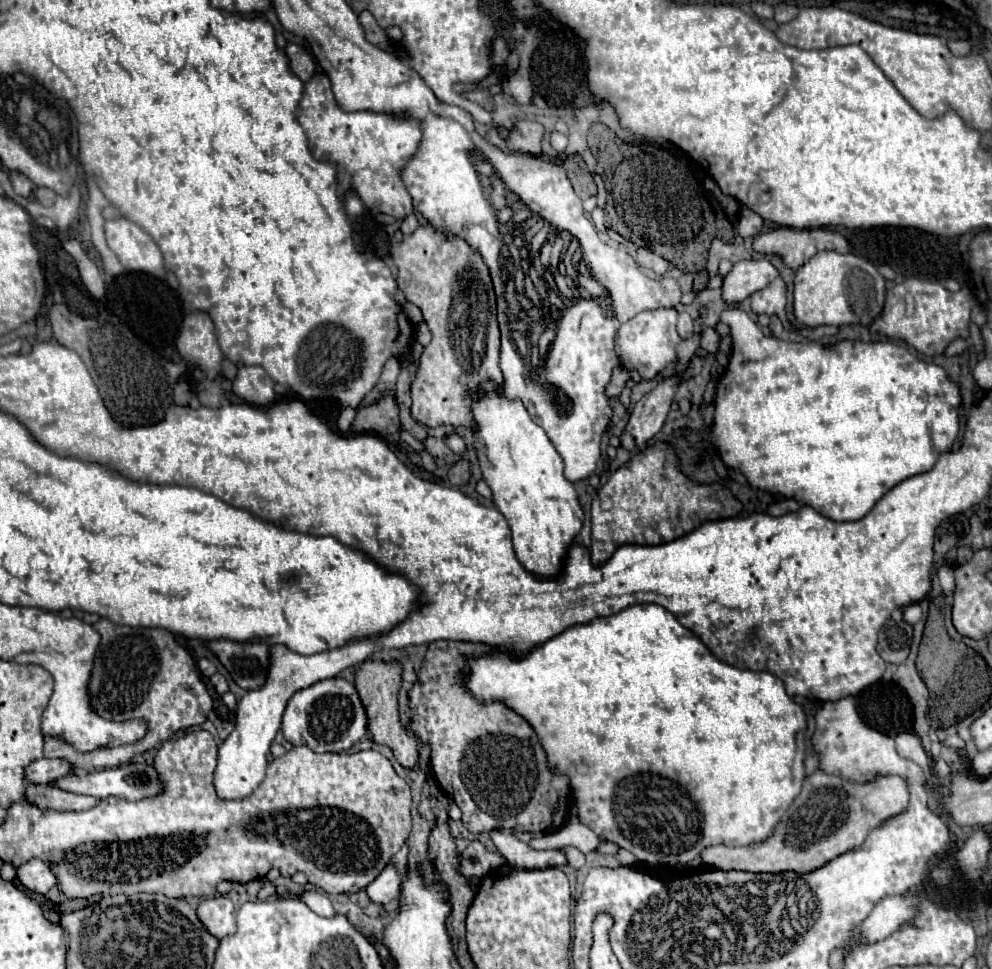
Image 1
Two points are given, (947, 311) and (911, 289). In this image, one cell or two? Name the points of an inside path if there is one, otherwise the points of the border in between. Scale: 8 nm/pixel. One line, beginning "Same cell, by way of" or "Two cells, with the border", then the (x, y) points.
Same cell, by way of (944, 306), (941, 291)

